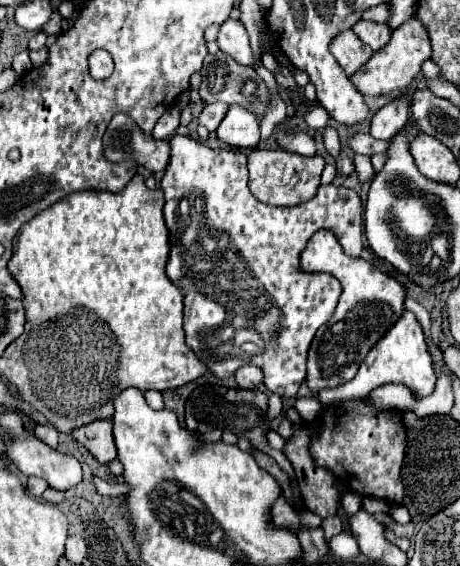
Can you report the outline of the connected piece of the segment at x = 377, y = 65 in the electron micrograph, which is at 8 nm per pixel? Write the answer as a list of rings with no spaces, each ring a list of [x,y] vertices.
[[[413,16],[407,22],[403,22],[399,28],[395,28],[387,46],[377,50],[371,56],[371,60],[367,64],[363,64],[363,68],[359,68],[359,72],[355,72],[349,80],[355,86],[355,90],[363,96],[383,96],[393,90],[407,88],[411,84],[411,80],[421,72],[421,64],[429,58],[431,58],[429,36],[427,36],[423,24]]]

